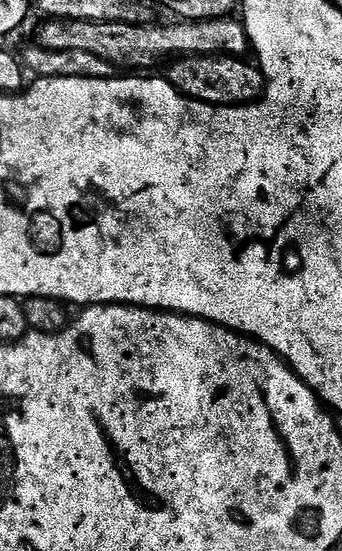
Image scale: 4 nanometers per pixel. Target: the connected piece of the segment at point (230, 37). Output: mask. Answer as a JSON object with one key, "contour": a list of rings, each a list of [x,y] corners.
{"contour":[[[236,18],[223,20],[186,20],[172,22],[176,24],[111,24],[110,22],[86,22],[85,20],[49,20],[43,21],[40,28],[39,47],[50,50],[86,50],[94,54],[94,58],[110,62],[118,70],[152,70],[159,60],[167,61],[169,58],[183,58],[185,56],[225,56],[243,57],[250,48],[248,32],[243,23]]]}

